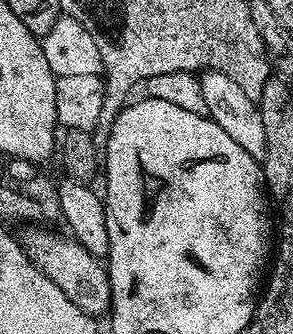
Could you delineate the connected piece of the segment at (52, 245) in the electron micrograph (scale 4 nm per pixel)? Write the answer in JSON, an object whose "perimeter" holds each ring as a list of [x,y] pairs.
{"perimeter":[[[29,224],[19,234],[19,241],[25,254],[35,265],[45,273],[83,312],[94,316],[108,315],[111,309],[113,293],[109,283],[109,271],[106,263],[96,258],[82,242],[70,236],[68,233],[56,234],[53,230],[44,230],[41,224]]]}

